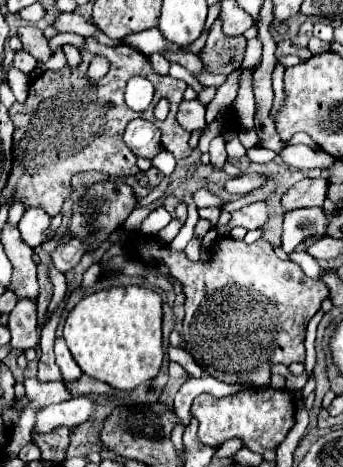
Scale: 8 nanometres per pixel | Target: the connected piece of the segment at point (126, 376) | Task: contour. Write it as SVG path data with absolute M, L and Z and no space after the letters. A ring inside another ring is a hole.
M117 286L83 296L69 312L63 338L79 368L115 390L133 390L155 378L163 364L161 298L141 286Z

